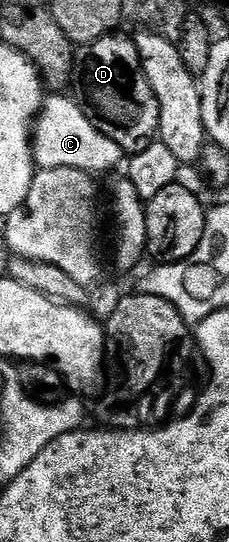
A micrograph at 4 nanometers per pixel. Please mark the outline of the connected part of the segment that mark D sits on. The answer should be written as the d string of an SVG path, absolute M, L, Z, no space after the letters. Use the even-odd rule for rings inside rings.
M120 31L107 33L102 39L89 45L81 45L75 50L72 58L71 88L76 89L74 100L82 107L86 119L90 119L90 123L94 123L94 127L102 131L106 139L114 139L122 152L131 155L146 151L146 147L150 147L150 143L157 140L160 132L160 112L158 99L140 66L136 42L131 36L123 37L122 34Z

